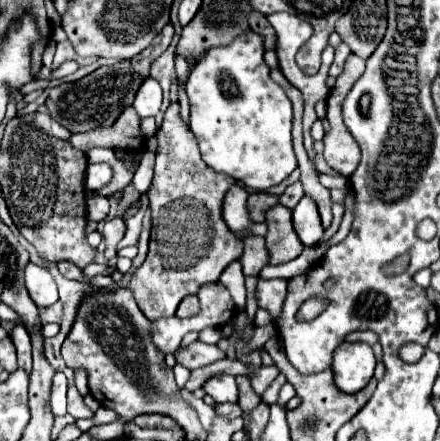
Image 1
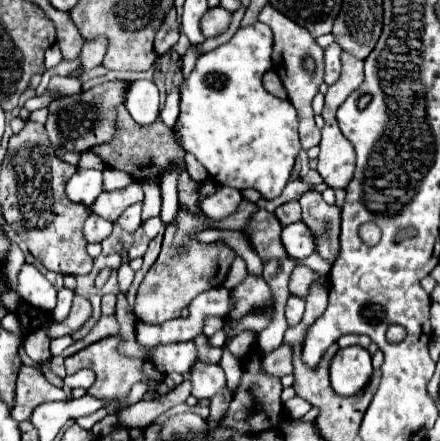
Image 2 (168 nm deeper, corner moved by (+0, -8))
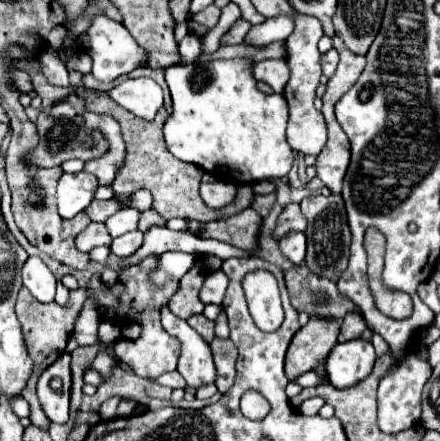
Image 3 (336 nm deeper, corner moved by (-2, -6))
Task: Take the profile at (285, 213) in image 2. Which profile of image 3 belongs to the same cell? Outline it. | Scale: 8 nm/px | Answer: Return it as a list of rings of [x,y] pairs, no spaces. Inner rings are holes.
[[[288,204],[282,214],[278,216],[276,228],[272,232],[274,240],[280,240],[284,234],[288,232],[306,232],[307,220],[300,214],[300,206],[298,204]]]

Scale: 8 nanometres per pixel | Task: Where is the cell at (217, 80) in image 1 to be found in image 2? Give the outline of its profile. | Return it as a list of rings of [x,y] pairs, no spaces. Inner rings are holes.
[[[256,22],[252,26],[238,28],[238,32],[230,38],[230,42],[198,56],[192,74],[182,86],[180,116],[178,116],[182,148],[196,156],[196,160],[208,170],[214,182],[238,190],[254,188],[266,200],[280,196],[280,192],[290,180],[298,152],[302,150],[298,138],[296,108],[288,100],[272,96],[262,86],[264,72],[272,68],[270,54],[272,54],[272,32],[270,28],[266,28],[266,24]]]

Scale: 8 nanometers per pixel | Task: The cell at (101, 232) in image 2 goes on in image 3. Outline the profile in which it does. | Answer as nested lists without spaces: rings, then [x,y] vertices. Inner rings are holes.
[[[90,222],[78,236],[76,236],[76,248],[80,252],[90,252],[96,246],[110,246],[112,238],[104,224]]]

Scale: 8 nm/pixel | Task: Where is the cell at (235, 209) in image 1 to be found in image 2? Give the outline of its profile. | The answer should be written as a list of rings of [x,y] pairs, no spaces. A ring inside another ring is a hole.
[[[220,186],[218,192],[208,196],[206,200],[202,200],[202,212],[208,218],[220,222],[220,220],[228,218],[234,210],[238,210],[240,202],[242,202],[240,190],[234,190],[230,186]]]

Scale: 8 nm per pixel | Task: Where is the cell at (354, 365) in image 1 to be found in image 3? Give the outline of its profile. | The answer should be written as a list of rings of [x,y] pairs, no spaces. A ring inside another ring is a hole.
[[[356,338],[338,342],[326,360],[326,376],[336,388],[348,388],[366,378],[372,372],[376,354],[368,340]]]

